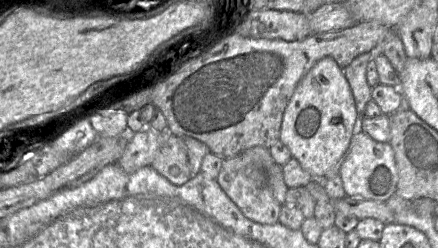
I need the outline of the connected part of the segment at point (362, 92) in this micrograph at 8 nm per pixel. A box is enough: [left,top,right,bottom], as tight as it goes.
[343,48,379,117]

